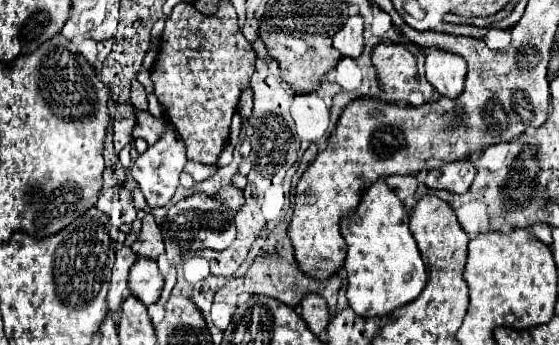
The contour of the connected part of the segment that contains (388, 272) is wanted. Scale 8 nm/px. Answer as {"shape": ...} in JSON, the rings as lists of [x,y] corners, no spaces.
{"shape":[[[384,180],[374,182],[362,196],[362,202],[358,204],[358,210],[348,216],[348,222],[342,222],[342,234],[348,246],[348,256],[344,262],[344,268],[348,270],[348,288],[346,296],[350,302],[350,308],[360,316],[386,316],[392,310],[412,302],[418,298],[418,294],[426,286],[426,268],[420,256],[420,250],[416,246],[416,240],[408,228],[408,212],[404,210],[402,202],[396,198],[392,188],[386,186]]]}

